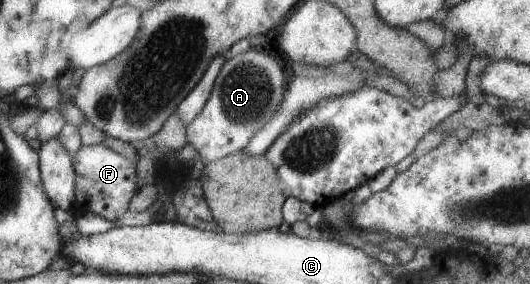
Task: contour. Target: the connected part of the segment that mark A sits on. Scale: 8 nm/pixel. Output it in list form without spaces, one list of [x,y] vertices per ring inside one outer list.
[[[253,49],[225,61],[225,67],[221,67],[221,71],[215,79],[209,100],[205,103],[201,113],[186,127],[188,143],[195,148],[205,164],[239,152],[255,135],[255,131],[265,127],[266,121],[277,113],[281,99],[285,95],[286,84],[291,76],[288,70],[283,70],[283,67],[275,59],[267,57],[259,51],[253,51]]]

